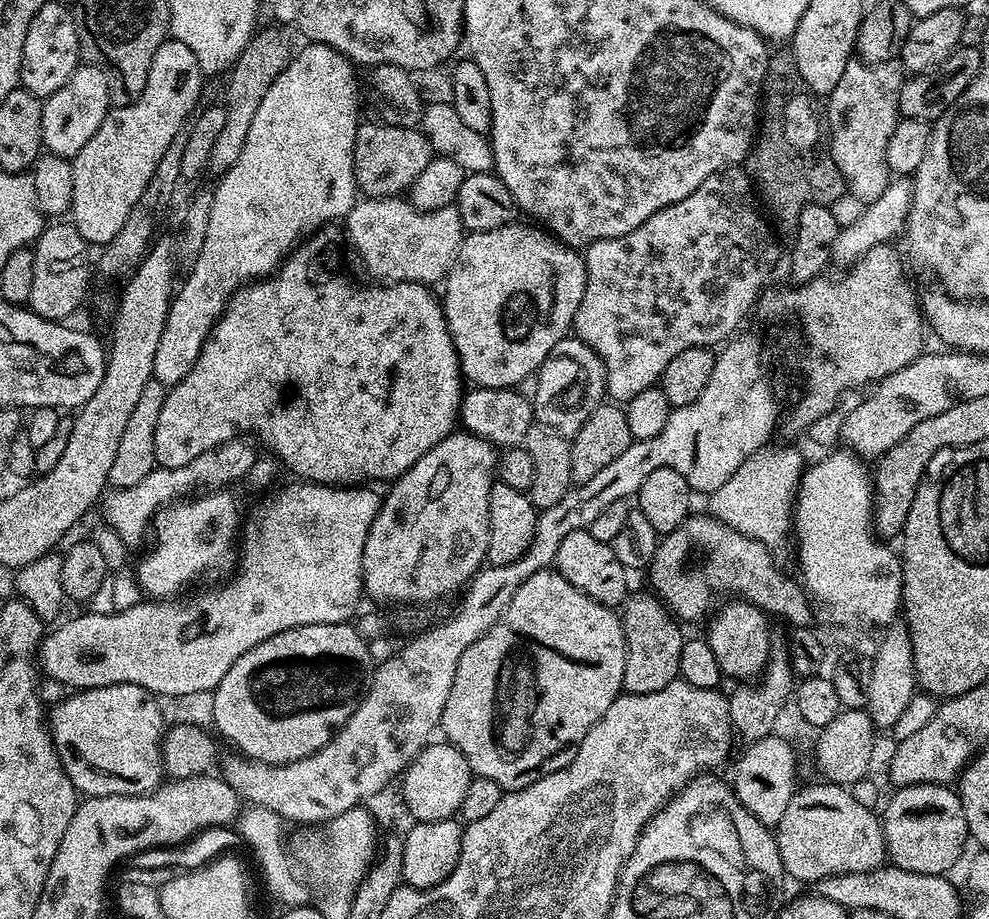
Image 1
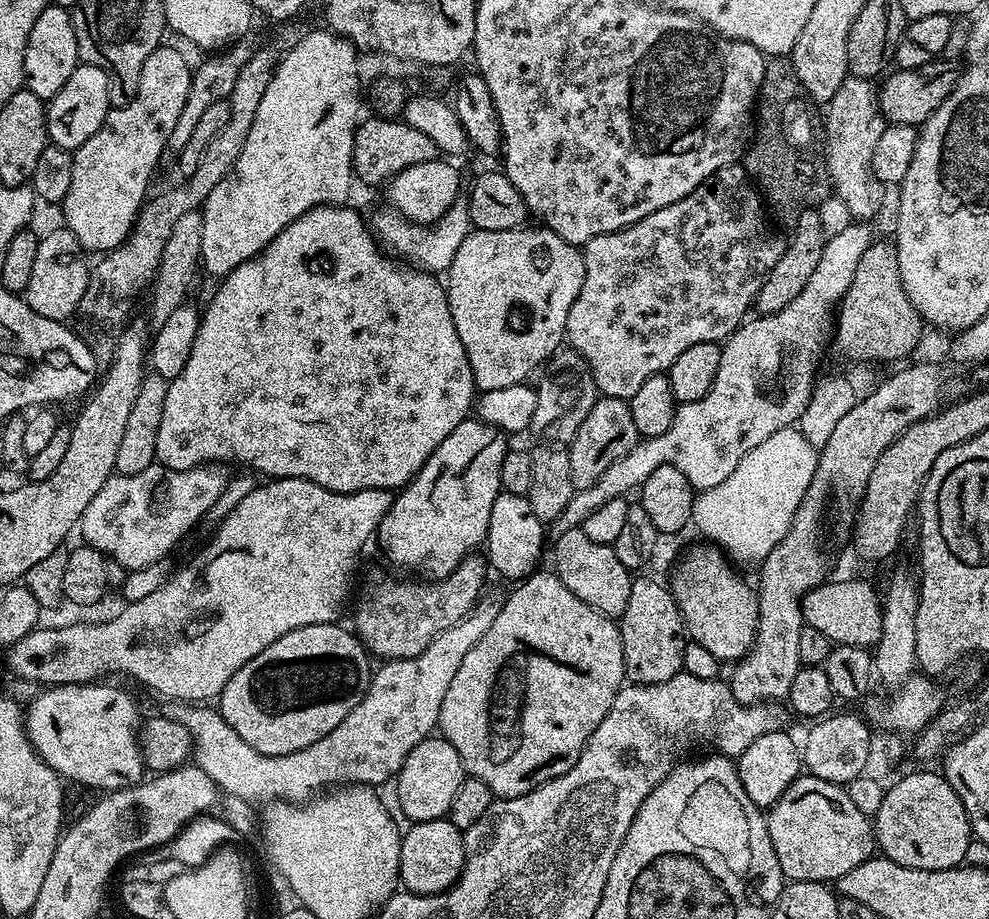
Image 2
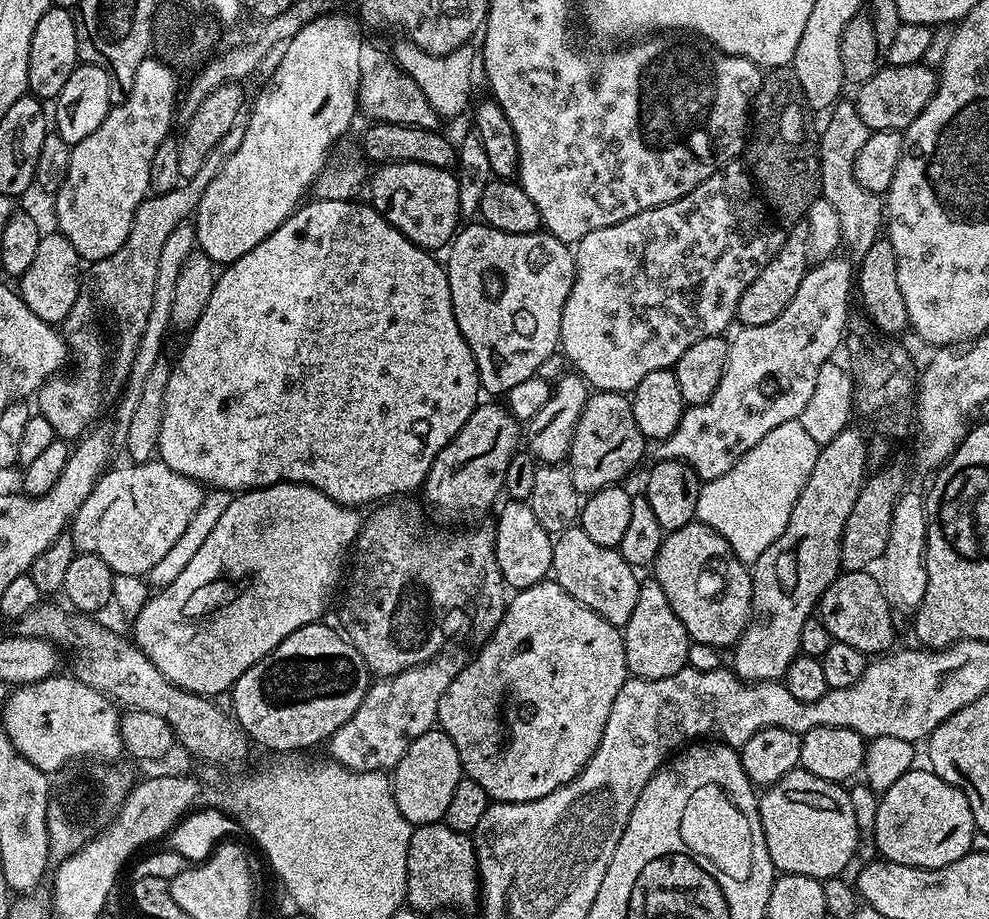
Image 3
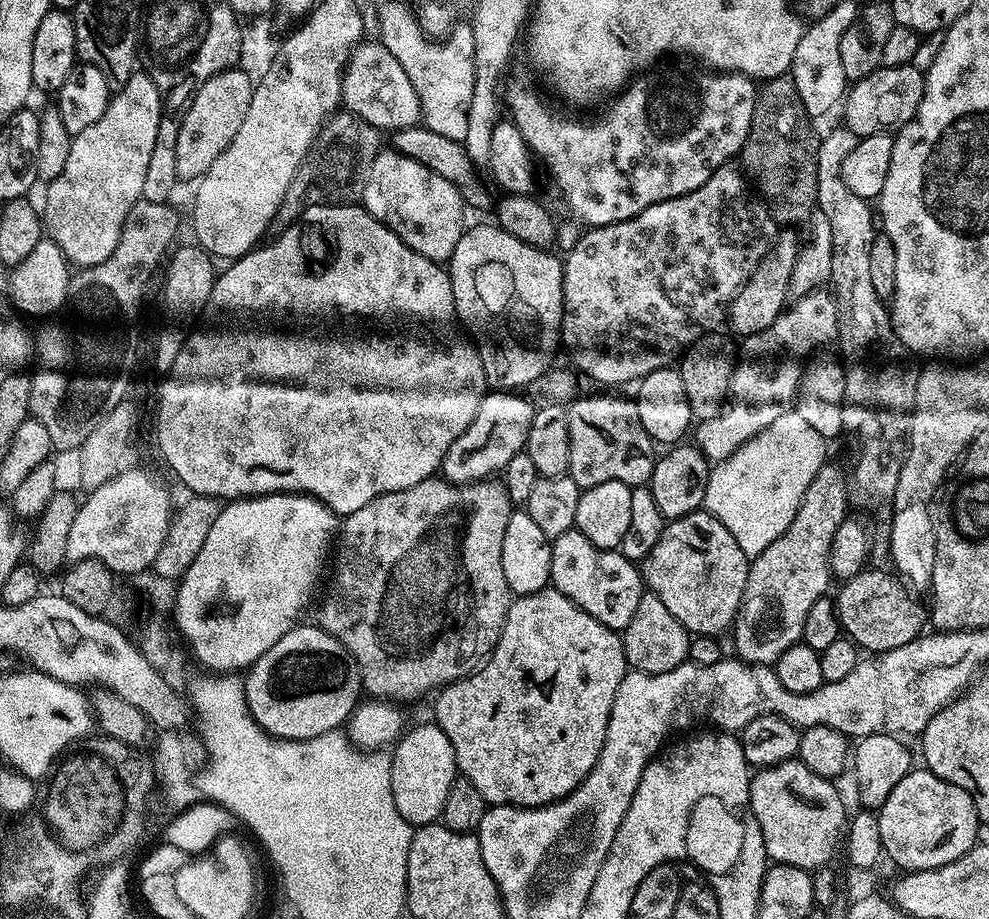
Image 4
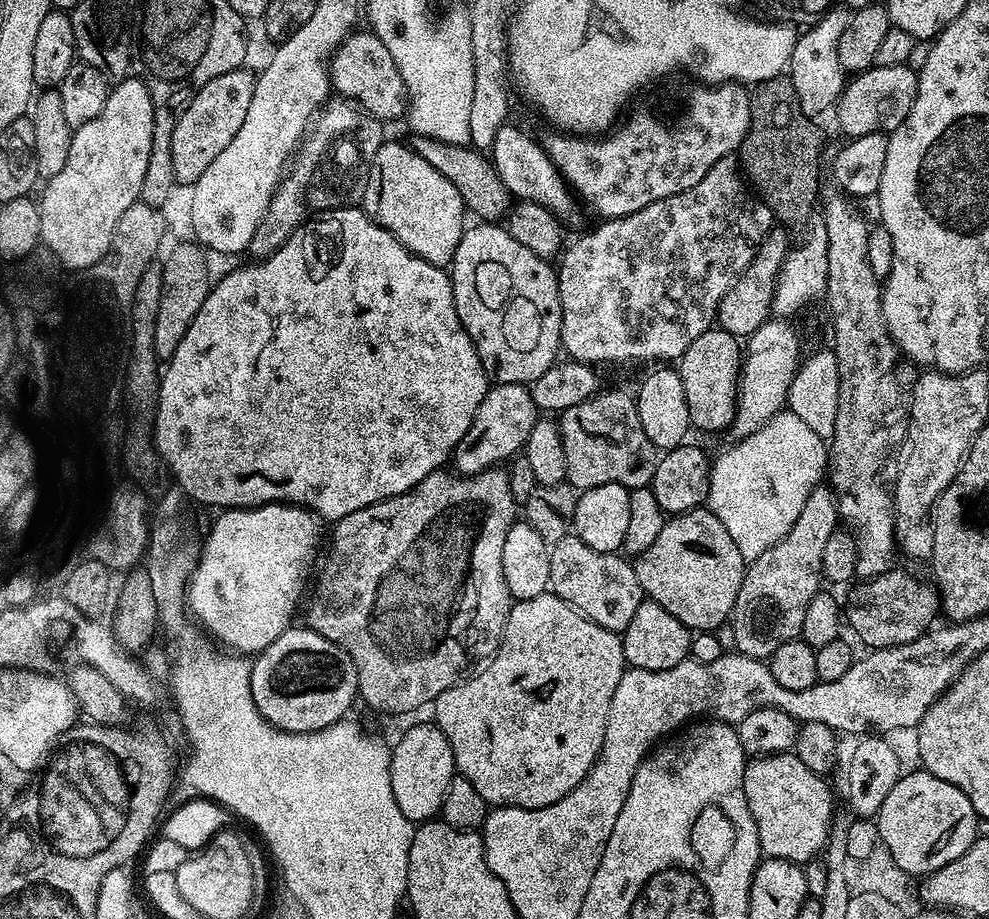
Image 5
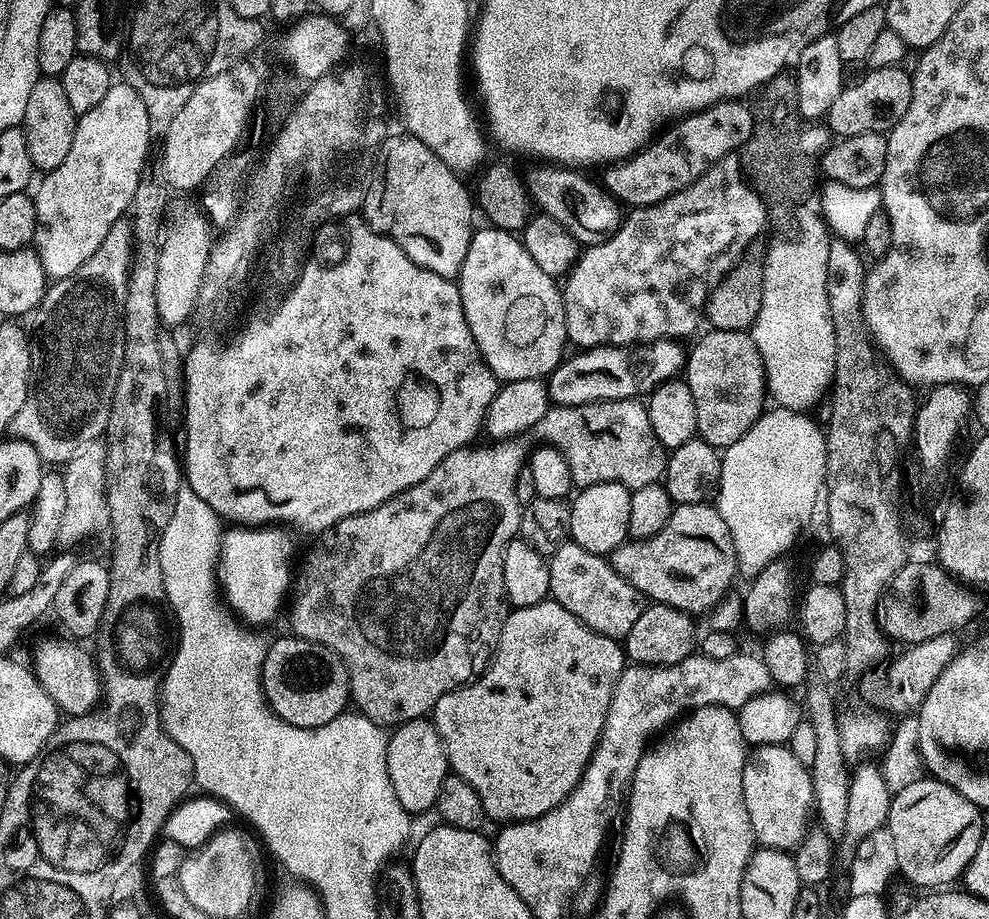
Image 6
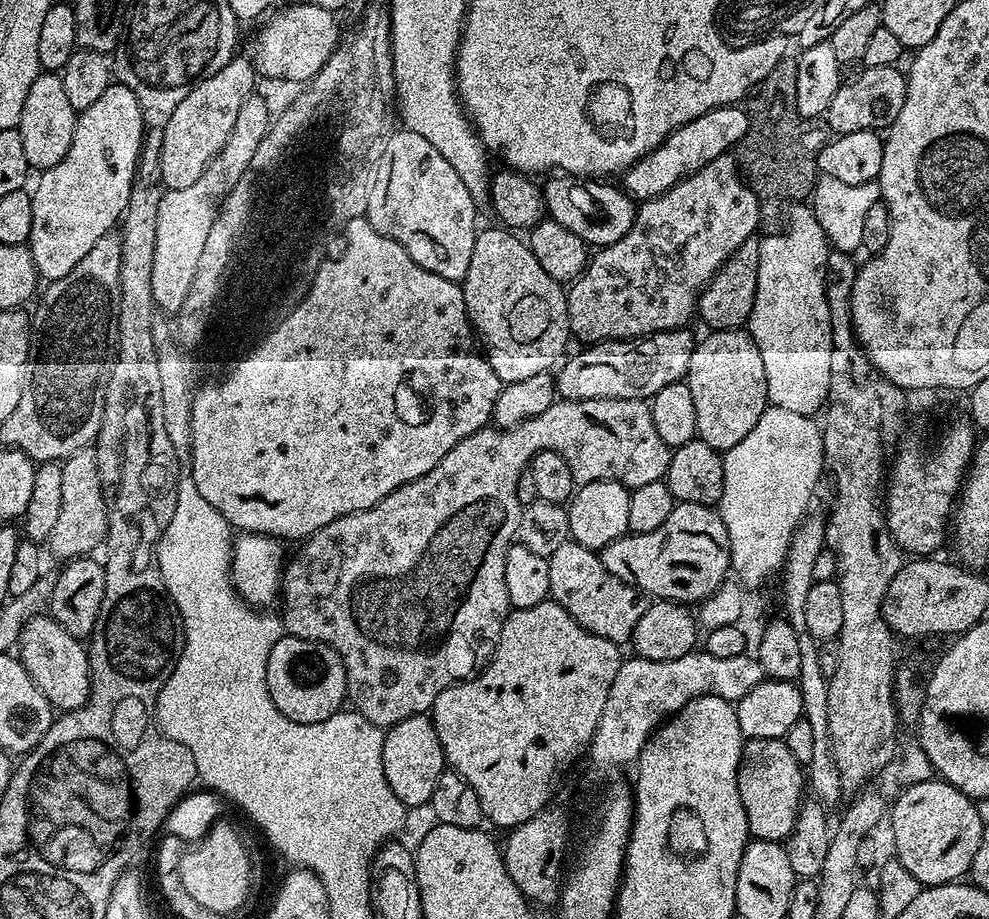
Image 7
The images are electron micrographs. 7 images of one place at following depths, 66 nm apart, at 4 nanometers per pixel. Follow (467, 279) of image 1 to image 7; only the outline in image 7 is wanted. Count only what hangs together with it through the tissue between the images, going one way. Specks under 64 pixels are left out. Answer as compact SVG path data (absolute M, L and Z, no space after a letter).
M500 228L477 231L474 254L470 254L462 287L468 319L472 322L475 335L482 341L483 351L494 374L498 374L504 384L513 384L526 378L534 378L534 374L555 369L556 359L558 364L564 356L564 347L570 339L568 297L561 281L550 278L550 274L546 274L546 270L538 266L538 258L534 258L527 243L521 237L520 240L516 237L519 235Z

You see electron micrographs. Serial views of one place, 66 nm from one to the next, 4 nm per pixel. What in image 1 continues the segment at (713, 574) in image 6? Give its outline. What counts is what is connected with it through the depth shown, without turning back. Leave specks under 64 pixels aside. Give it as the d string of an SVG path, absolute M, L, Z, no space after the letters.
M736 598L728 603L732 604L726 605L727 603L725 603L707 621L707 624L709 624L706 639L714 652L721 673L725 677L733 676L736 682L744 682L747 681L744 680L747 676L756 678L764 671L768 661L768 653L774 646L773 641L771 642L772 638L768 634L770 620L761 608L755 608L755 606L747 604L742 599Z

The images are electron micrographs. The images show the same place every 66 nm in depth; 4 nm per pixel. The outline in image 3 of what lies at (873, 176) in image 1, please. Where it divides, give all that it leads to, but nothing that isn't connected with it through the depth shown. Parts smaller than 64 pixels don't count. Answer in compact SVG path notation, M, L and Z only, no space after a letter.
M841 99L827 116L824 133L818 136L820 194L823 200L830 202L830 206L834 206L834 214L838 214L843 247L848 247L847 251L859 258L866 254L866 250L870 250L870 246L874 246L886 220L885 201L877 193L860 186L858 178L854 178L854 160L858 158L858 150L866 146L870 131L859 117L859 111L851 99Z

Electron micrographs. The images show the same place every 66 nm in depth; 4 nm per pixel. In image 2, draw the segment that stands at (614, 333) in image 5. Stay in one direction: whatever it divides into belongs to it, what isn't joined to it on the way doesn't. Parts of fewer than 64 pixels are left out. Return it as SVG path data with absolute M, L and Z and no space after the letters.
M737 162L728 164L722 170L710 174L710 178L706 178L693 192L686 194L686 198L682 198L670 206L662 206L662 210L654 210L654 214L646 214L646 218L642 218L622 230L602 234L583 245L584 281L582 290L578 294L578 298L574 298L574 306L570 306L570 314L566 318L564 330L567 347L571 351L577 352L584 360L588 371L594 378L596 390L600 396L628 400L638 390L638 386L642 386L642 382L646 382L646 378L667 373L670 365L678 358L678 354L690 350L690 346L723 342L744 323L755 303L762 282L770 274L770 270L774 270L778 258L782 258L786 247L785 237L780 237L768 225L767 219L769 220L769 217L766 215L761 193L754 187L743 163Z

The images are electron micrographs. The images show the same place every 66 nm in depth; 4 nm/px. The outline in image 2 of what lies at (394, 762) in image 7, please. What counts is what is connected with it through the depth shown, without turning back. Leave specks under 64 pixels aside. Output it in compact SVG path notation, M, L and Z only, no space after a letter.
M433 734L418 742L418 746L406 754L406 762L402 762L394 777L396 800L408 822L445 819L450 810L450 802L454 802L454 794L458 794L458 786L464 781L465 775L464 763L458 758L458 750L454 750L454 746L450 746L450 742L443 736Z

